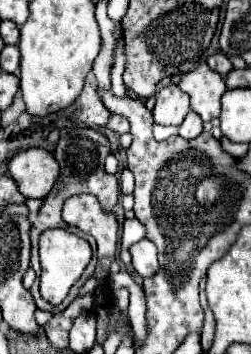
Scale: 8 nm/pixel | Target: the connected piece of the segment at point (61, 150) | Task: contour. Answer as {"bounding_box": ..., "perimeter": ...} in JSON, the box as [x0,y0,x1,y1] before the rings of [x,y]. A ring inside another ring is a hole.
{"bounding_box":[31,127,119,278],"perimeter":[[[75,127],[67,133],[61,135],[57,147],[55,147],[55,159],[59,163],[59,179],[53,185],[51,193],[43,199],[43,205],[37,213],[35,223],[31,225],[31,267],[35,269],[35,273],[39,278],[41,274],[41,265],[39,255],[37,255],[37,245],[39,245],[39,235],[51,227],[61,227],[65,229],[65,221],[61,219],[61,207],[65,203],[67,197],[71,195],[83,195],[83,193],[91,193],[99,199],[101,207],[105,211],[111,211],[113,205],[119,199],[119,183],[115,175],[107,175],[103,171],[103,163],[105,157],[109,155],[109,147],[105,145],[107,139],[97,131],[97,129],[87,129],[87,127]]]}

